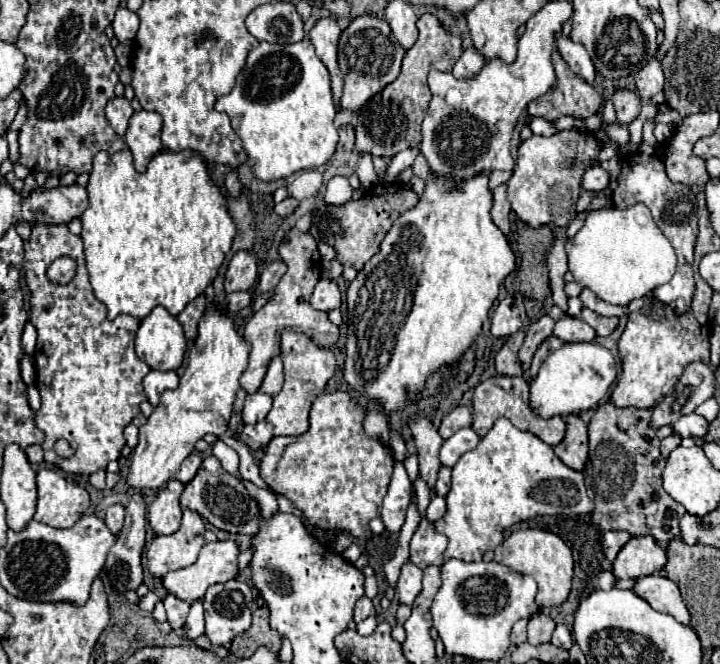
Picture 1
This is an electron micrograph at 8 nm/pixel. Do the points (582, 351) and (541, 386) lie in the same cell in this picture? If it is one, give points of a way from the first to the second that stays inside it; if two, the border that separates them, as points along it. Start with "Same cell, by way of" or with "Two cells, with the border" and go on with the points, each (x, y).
Same cell, by way of (559, 369)

